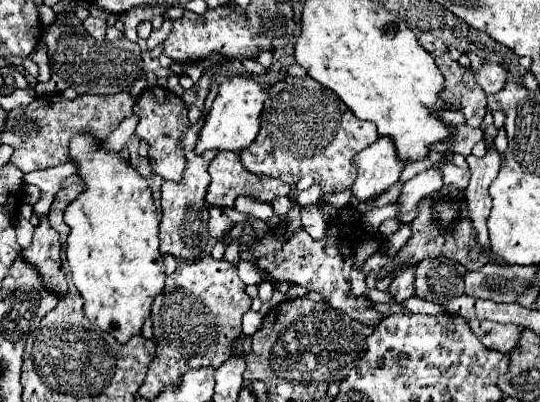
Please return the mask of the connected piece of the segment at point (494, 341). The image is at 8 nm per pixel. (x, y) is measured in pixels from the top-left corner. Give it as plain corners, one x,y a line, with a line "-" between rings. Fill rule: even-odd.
472,320
470,322
472,332
482,340
484,346
500,350
508,354
518,346
518,338
522,338
524,326
516,324
498,324
498,322
486,322
486,320

